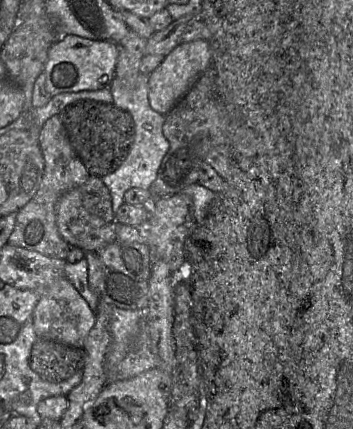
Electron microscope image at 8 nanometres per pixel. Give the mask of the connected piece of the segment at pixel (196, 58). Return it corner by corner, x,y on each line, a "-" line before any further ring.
208,40
181,43
166,55
161,64
149,74
149,103
156,112
167,115
189,91
198,77
212,67

